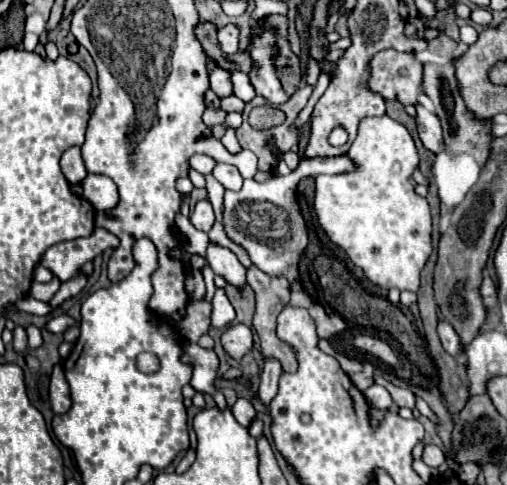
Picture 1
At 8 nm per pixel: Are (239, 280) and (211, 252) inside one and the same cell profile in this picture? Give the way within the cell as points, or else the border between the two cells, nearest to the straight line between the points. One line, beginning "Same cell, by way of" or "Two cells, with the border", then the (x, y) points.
Same cell, by way of (216, 253)

